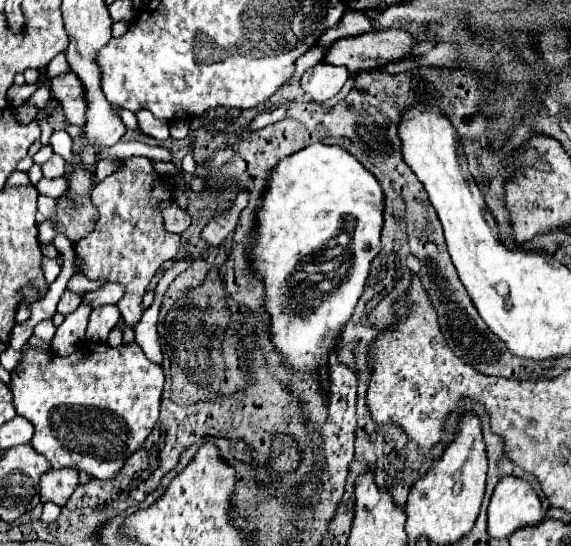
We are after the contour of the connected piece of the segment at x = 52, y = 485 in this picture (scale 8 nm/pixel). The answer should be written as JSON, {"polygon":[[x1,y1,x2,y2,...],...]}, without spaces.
{"polygon":[[51,469,47,475,43,475,39,487,41,487,41,503,53,501,55,505,65,505,71,493,77,487,77,471,75,469]]}

